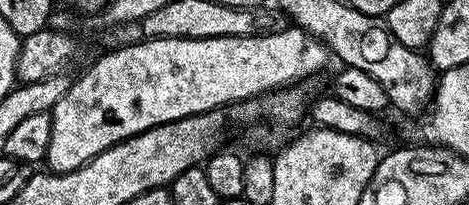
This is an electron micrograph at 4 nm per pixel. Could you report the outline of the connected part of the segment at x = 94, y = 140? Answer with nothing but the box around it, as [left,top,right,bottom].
[44,27,328,173]

